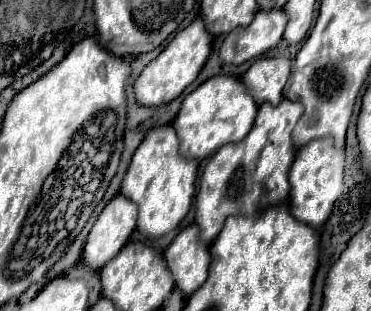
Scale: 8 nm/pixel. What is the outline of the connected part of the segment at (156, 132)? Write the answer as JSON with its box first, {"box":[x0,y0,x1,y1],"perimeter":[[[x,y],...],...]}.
{"box":[120,126,198,238],"perimeter":[[[158,126],[150,130],[150,134],[146,134],[142,144],[134,152],[120,190],[120,194],[136,202],[138,206],[138,230],[150,238],[160,238],[174,230],[192,206],[196,194],[196,176],[198,162],[184,160],[178,154],[176,130],[172,126]]]}

